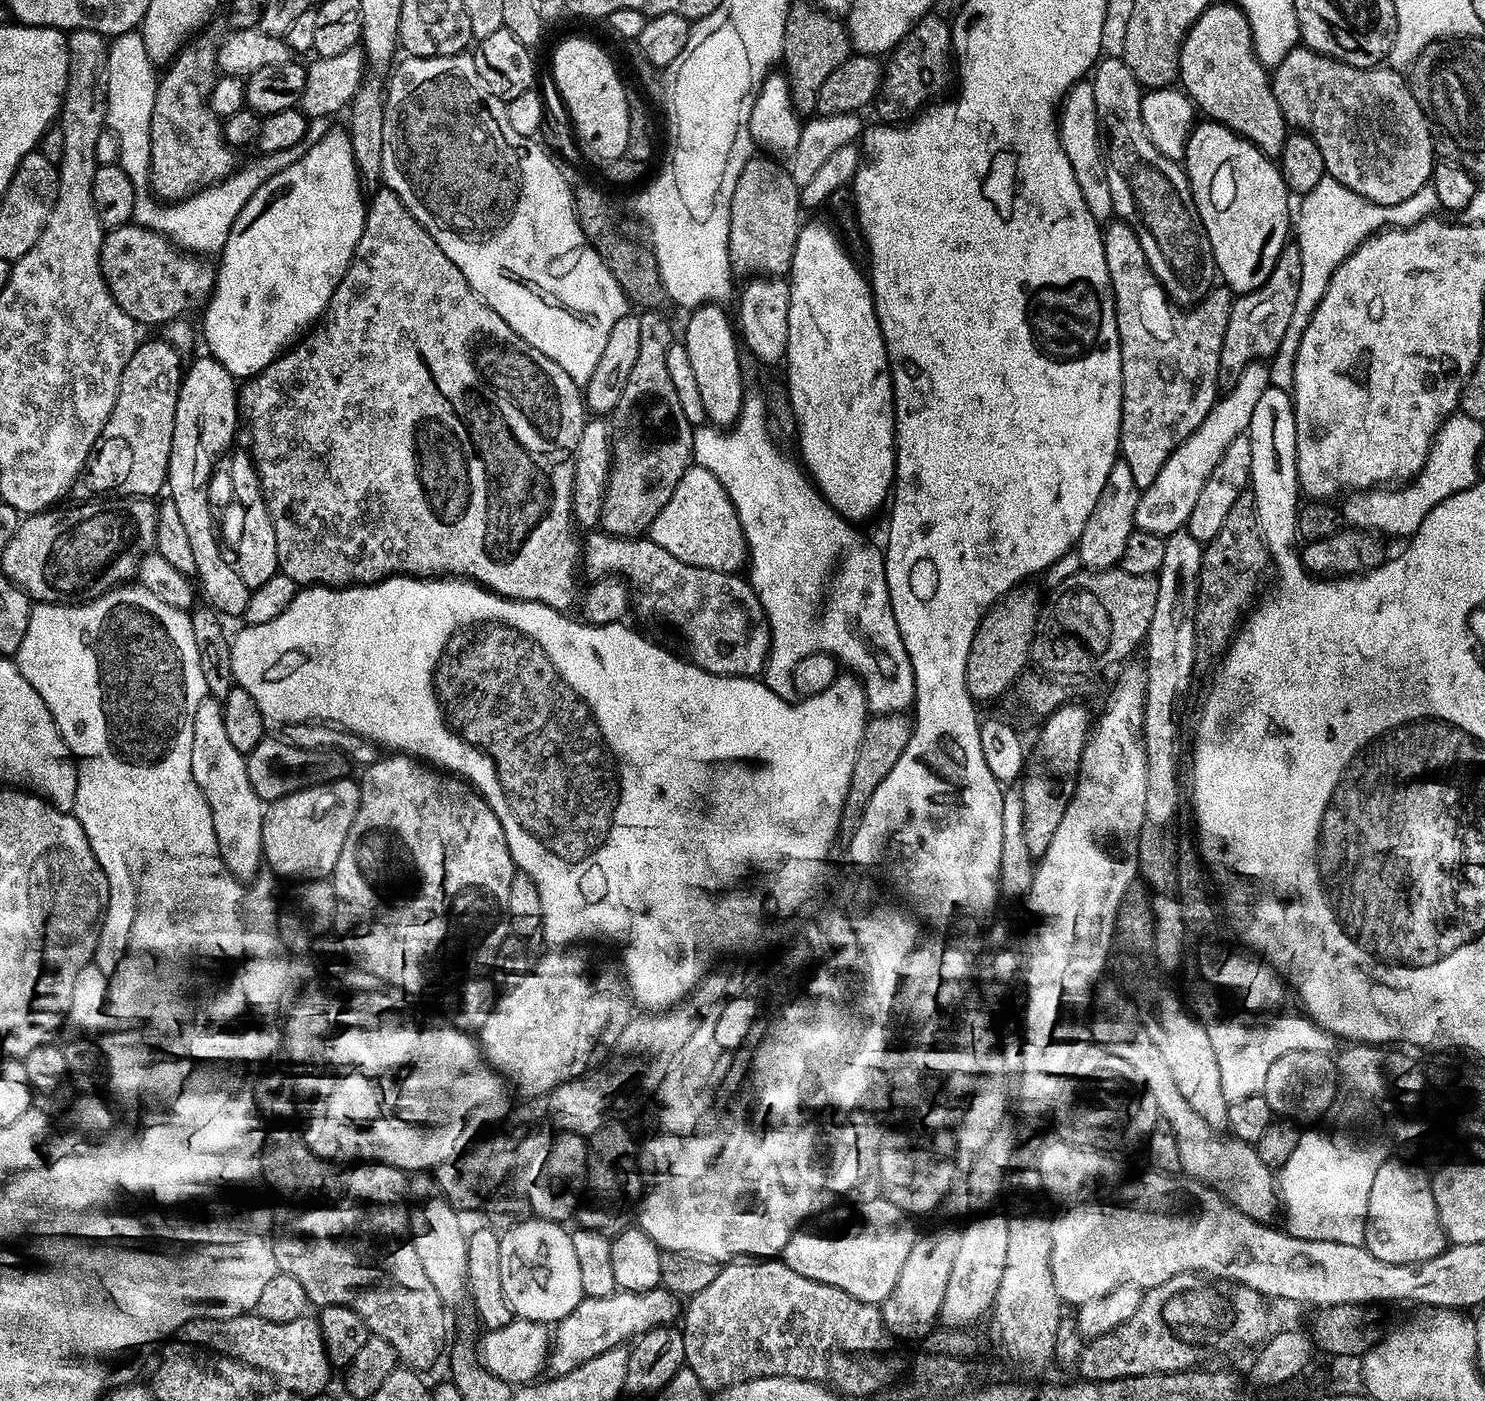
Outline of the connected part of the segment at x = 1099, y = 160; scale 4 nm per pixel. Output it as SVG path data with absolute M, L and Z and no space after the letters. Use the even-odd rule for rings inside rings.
M1081 82L1072 87L1072 91L1064 98L1058 119L1060 141L1066 150L1066 156L1070 158L1070 166L1074 166L1074 178L1078 178L1082 198L1086 198L1086 206L1090 206L1090 214L1094 214L1098 223L1107 225L1114 216L1114 194L1110 194L1108 161L1104 155L1106 144L1102 139L1098 118L1098 98L1094 98L1094 86L1091 82Z

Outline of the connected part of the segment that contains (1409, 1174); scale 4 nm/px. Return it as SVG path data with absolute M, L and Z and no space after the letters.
M1393 1158L1375 1175L1368 1198L1367 1230L1364 1246L1387 1265L1425 1264L1440 1257L1450 1246L1448 1236L1438 1218L1431 1175L1420 1168Z

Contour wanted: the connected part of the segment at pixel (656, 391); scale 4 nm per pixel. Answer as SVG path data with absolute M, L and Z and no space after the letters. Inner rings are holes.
M645 311L640 316L642 339L640 339L638 362L630 374L630 382L626 382L626 394L622 394L622 402L618 402L615 412L610 417L614 463L611 467L599 527L608 535L618 536L622 540L643 537L651 529L652 524L662 514L663 508L670 502L675 488L694 464L694 425L686 418L686 414L682 414L682 406L678 402L678 390L674 390L674 382L670 378L670 366L666 366L666 358L672 349L674 337L672 337L672 324L664 316L666 315L663 311Z

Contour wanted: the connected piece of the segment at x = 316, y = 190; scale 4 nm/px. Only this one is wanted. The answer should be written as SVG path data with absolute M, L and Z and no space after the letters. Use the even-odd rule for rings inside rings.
M347 131L332 132L329 136L322 137L313 148L309 147L301 160L294 162L294 166L282 170L282 174L266 181L258 190L258 194L254 194L254 198L250 198L250 202L246 202L246 210L242 210L242 214L238 214L238 222L234 222L234 226L230 230L230 238L218 260L216 289L212 291L212 298L202 312L202 317L204 316L204 336L202 332L202 340L208 343L207 351L215 360L222 362L222 366L226 366L226 370L230 370L230 374L236 377L237 381L247 382L267 370L278 357L289 351L328 311L328 304L334 298L338 286L348 273L348 268L351 266L358 250L358 242L362 242L362 234L366 230L369 205L366 203L366 196L364 200L363 190L365 191L362 187L360 168L356 165L351 135Z

